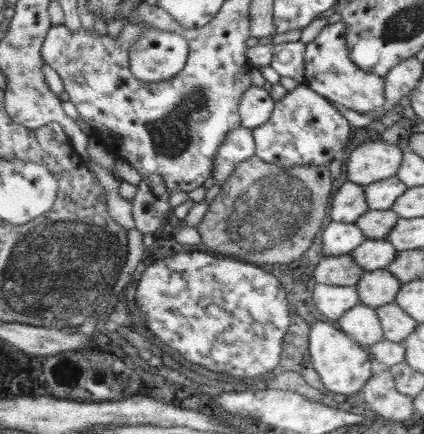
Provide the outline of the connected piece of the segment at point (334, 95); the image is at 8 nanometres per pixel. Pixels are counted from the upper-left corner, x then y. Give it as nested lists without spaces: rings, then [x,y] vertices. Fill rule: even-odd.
[[[343,22],[329,23],[312,42],[306,44],[303,56],[305,83],[311,90],[325,96],[337,106],[363,113],[381,110],[387,104],[384,77],[363,72],[349,60],[345,31]]]

